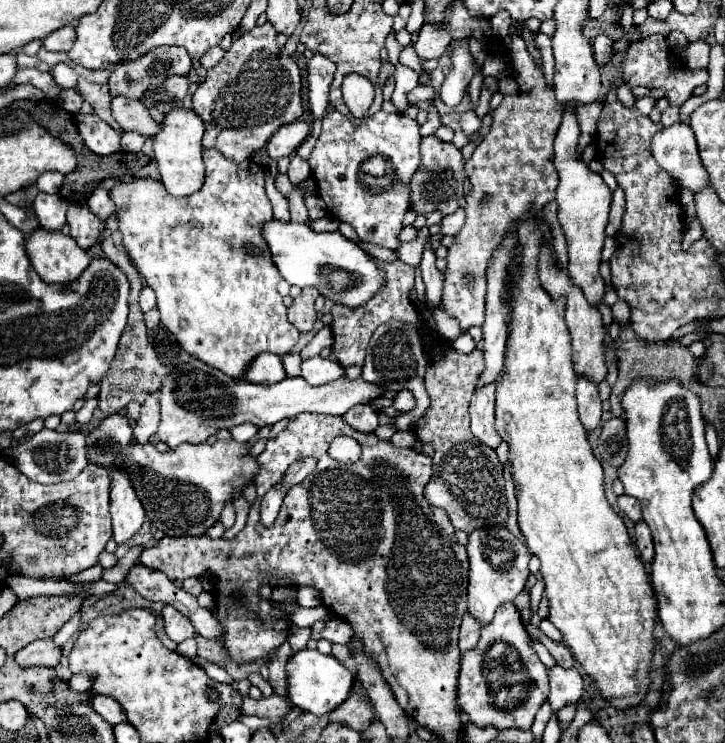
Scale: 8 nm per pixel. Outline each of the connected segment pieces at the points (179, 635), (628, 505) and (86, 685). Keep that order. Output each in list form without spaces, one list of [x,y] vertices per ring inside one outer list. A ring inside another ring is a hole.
[[[164,606],[162,618],[164,618],[164,624],[166,624],[168,638],[174,640],[176,644],[180,644],[180,642],[196,636],[196,630],[190,624],[190,620],[186,616],[182,616],[174,606]]]
[[[626,494],[618,496],[618,508],[620,508],[620,510],[622,510],[632,522],[638,522],[638,520],[642,518],[642,512],[640,512],[640,504],[638,504],[638,500],[634,500],[634,498],[626,496]]]
[[[74,674],[68,682],[66,688],[72,692],[88,692],[90,690],[90,676],[82,676],[82,674]]]

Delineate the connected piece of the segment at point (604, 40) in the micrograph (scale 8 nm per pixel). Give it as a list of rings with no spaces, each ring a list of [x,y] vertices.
[[[602,34],[594,38],[592,48],[594,48],[594,58],[598,60],[598,66],[604,66],[610,60],[610,46],[612,46],[612,40],[608,36]]]

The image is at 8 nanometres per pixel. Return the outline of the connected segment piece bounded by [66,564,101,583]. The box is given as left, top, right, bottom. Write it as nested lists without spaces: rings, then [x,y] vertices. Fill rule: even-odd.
[[[96,565],[93,566],[92,568],[86,569],[80,574],[75,574],[74,576],[68,576],[66,580],[74,583],[78,582],[92,582],[92,581],[98,581],[101,579],[101,566]]]

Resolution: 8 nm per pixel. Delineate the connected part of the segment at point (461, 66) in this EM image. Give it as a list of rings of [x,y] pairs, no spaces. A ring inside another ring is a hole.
[[[452,40],[448,46],[448,52],[450,52],[452,66],[440,88],[440,98],[448,106],[456,106],[456,104],[460,104],[460,100],[466,92],[466,86],[470,84],[472,76],[476,74],[478,64],[476,64],[466,40]]]

